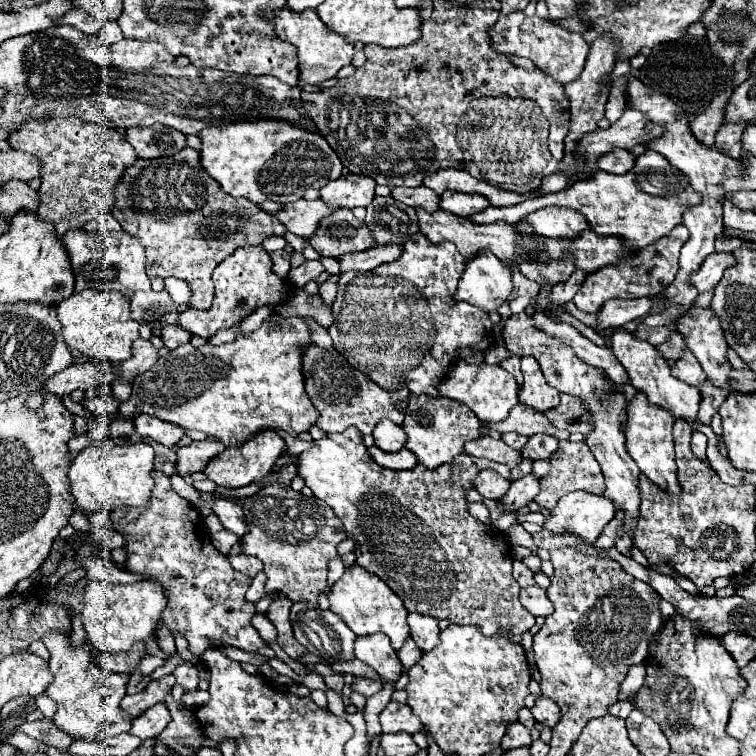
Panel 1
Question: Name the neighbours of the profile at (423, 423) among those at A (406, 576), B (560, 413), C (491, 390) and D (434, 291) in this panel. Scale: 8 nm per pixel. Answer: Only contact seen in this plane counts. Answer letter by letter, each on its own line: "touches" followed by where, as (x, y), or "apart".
A: touches (440, 464)
B: apart
C: touches (466, 407)
D: touches (427, 394)

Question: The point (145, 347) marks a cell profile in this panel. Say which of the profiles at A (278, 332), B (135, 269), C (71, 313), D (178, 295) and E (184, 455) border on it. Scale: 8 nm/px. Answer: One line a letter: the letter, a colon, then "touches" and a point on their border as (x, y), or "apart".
A: touches (148, 368)
B: apart
C: touches (130, 352)
D: apart
E: apart

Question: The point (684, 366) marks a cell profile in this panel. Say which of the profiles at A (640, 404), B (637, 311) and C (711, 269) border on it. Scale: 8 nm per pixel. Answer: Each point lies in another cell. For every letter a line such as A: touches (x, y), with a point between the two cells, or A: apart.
A: apart
B: apart
C: apart

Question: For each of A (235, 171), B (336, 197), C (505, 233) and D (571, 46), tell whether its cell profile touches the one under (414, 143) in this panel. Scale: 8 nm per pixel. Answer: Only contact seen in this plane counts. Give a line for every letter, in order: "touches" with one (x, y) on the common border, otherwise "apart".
A: touches (331, 147)
B: touches (365, 175)
C: apart
D: touches (520, 56)

